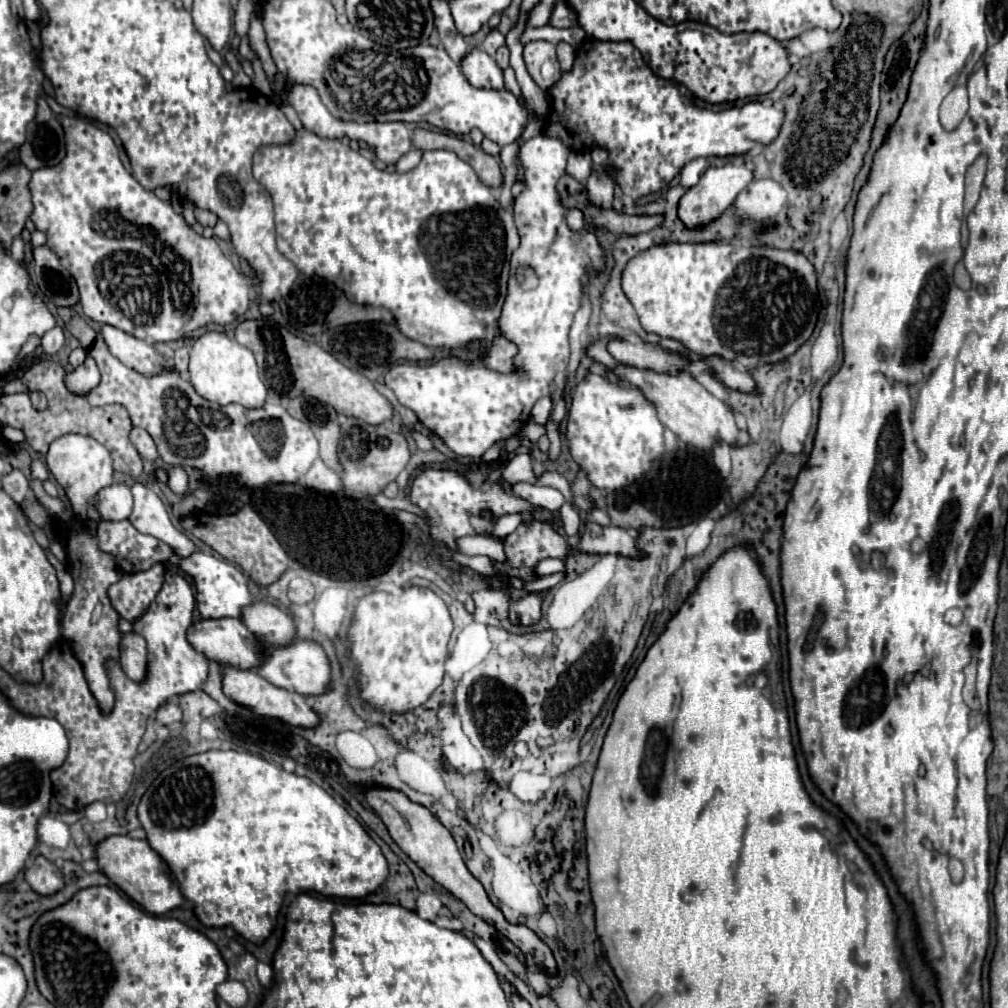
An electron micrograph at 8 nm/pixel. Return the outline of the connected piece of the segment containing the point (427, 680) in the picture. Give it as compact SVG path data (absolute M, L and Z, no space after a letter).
M411 586L399 594L371 592L363 596L349 628L351 658L359 666L363 700L385 712L409 712L425 704L443 680L451 632L451 614L429 588Z

